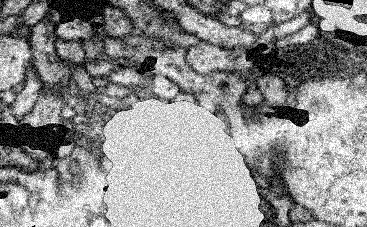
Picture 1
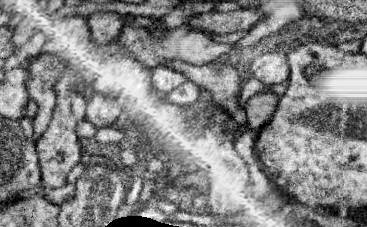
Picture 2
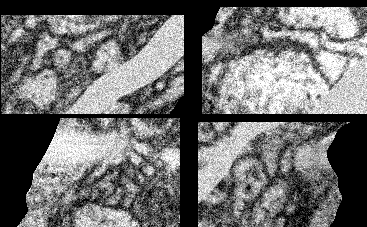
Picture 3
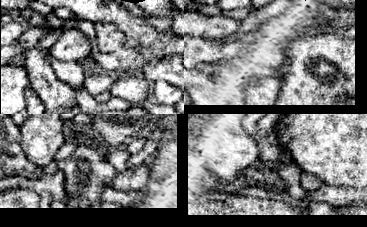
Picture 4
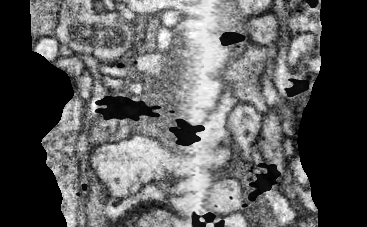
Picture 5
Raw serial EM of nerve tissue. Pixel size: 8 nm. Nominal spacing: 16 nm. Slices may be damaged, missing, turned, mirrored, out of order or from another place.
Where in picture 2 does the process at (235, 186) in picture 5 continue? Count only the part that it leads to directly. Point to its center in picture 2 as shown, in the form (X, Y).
(273, 68)

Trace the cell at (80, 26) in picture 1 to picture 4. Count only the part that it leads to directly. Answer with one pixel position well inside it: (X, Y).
(73, 46)

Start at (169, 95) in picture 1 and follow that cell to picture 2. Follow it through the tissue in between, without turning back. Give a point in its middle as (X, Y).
(165, 80)

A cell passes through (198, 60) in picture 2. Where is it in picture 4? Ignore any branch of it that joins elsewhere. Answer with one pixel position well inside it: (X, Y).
(189, 52)

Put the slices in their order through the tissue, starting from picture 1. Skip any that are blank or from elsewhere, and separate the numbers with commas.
1, 4, 3, 5, 2

